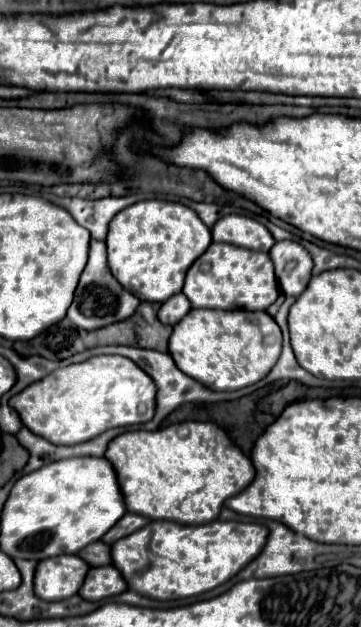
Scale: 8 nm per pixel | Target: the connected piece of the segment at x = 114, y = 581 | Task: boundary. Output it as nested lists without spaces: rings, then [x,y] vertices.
[[[114,566],[90,568],[78,590],[78,594],[90,602],[98,602],[120,592],[124,592],[124,580],[120,578],[120,572]]]

